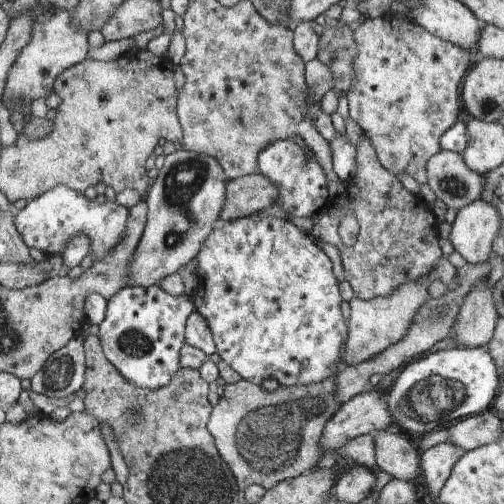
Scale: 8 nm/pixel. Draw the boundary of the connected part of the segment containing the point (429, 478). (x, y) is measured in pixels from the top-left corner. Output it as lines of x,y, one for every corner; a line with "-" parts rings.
448,440
423,452
420,459
420,473
424,478
424,488
420,492
424,499
439,496
440,490
448,480
452,468
467,451
462,446
456,446

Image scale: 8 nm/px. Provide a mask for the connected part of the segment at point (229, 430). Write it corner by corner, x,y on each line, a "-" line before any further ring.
335,376
322,383
308,386
283,387
268,392
253,381
240,379
236,384
227,384
218,404
214,406
213,416
209,419
208,429
213,433
214,444
221,453
222,460
229,465
241,489
252,485
272,488
282,481
296,478
312,471
322,455
322,432
328,432
329,420
340,408
334,386

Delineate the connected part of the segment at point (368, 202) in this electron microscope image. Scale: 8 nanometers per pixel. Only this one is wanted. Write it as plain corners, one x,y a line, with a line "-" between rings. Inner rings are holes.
363,129
357,144
357,154
358,172
354,184
358,186
358,194
349,197
350,202
346,206
360,224
356,244
346,246
341,241
338,228
339,220
344,216
344,208
334,200
313,218
314,228
311,234
330,242
341,252
345,280
350,282
353,296
374,299
390,296
402,284
426,276
440,262
442,250
434,214
424,204
423,198
416,198
412,192
408,192
394,173
381,163
373,141
365,136

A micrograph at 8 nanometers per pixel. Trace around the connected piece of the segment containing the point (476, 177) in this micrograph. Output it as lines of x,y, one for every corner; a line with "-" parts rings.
440,151
429,160
427,185
446,204
459,211
476,199
484,190
484,176
470,170
462,154

